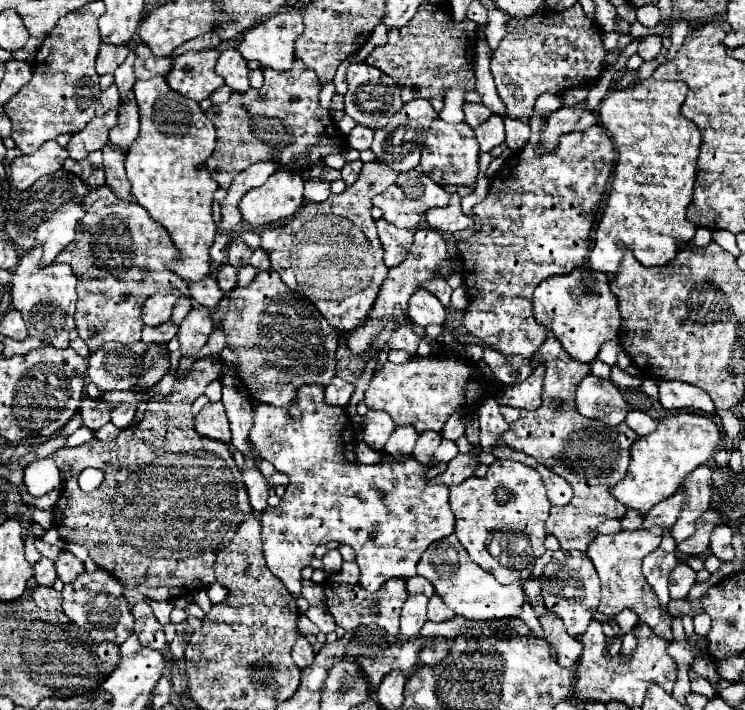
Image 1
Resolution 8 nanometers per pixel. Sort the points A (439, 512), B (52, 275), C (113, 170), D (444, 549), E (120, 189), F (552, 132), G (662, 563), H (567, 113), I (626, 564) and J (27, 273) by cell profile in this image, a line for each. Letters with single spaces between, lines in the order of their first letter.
A
B J
C E
D
F H
G
I

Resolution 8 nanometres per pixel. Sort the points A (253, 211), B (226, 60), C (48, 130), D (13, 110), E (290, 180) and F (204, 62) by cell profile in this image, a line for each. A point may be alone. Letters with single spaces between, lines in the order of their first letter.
A E
B
C D
F

